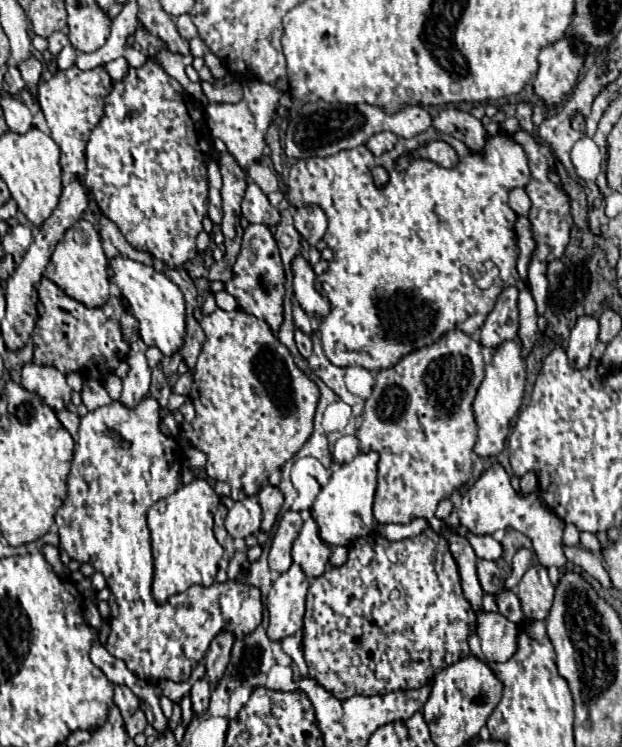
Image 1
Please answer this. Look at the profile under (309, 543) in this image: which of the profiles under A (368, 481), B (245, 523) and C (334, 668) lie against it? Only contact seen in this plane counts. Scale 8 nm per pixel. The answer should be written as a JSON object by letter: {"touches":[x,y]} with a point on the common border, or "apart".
{"A":{"touches":[319,531]},"B":"apart","C":{"touches":[322,573]}}

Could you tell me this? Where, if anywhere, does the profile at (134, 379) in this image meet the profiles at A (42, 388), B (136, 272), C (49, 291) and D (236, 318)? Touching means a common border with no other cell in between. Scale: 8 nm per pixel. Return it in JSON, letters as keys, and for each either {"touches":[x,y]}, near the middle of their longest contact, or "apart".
{"A":"apart","B":{"touches":[136,322]},"C":{"touches":[123,330]},"D":"apart"}

